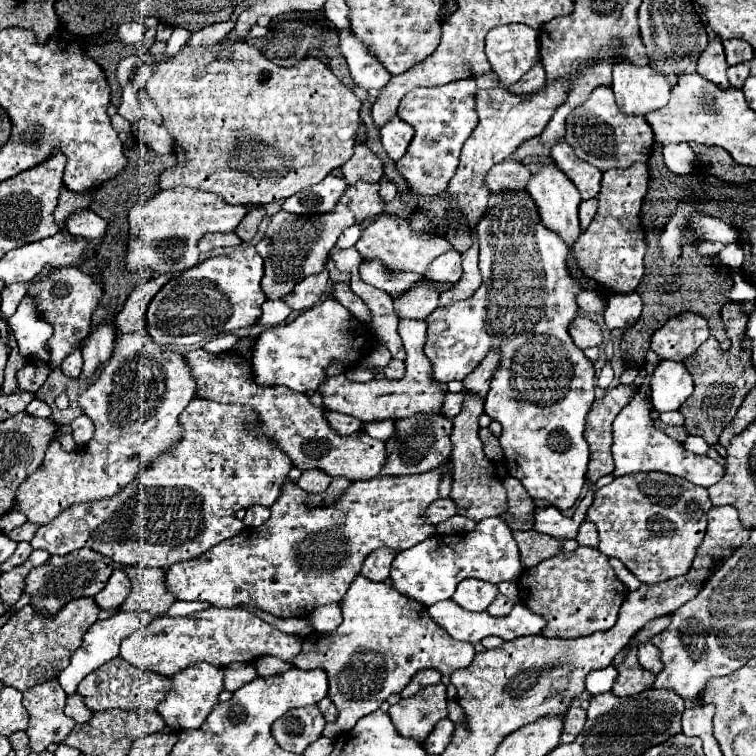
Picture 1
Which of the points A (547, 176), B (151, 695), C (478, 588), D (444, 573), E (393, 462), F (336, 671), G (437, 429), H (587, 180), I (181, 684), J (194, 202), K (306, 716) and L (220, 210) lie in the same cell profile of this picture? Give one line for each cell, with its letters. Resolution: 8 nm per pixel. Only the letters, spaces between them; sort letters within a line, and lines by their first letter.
A
B
C
D
E G
F
H
I
J L
K

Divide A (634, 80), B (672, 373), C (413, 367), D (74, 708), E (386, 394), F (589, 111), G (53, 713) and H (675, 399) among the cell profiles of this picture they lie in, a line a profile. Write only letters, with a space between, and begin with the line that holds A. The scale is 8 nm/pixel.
A
B H
C E
D
F
G

